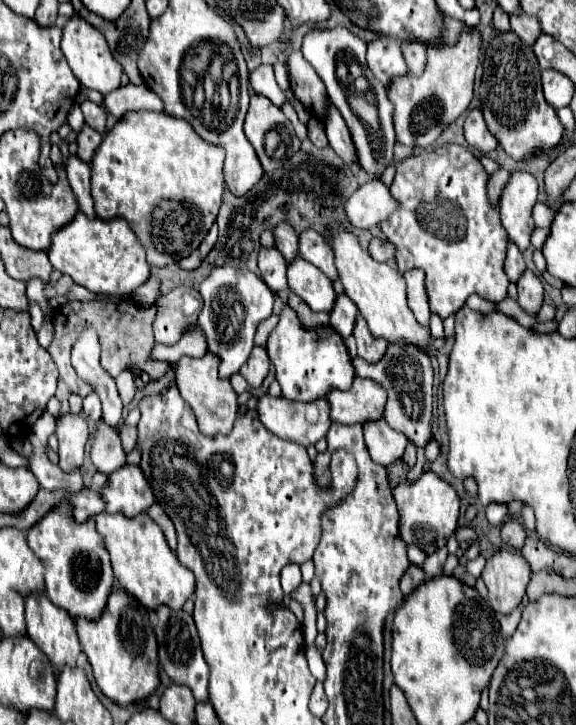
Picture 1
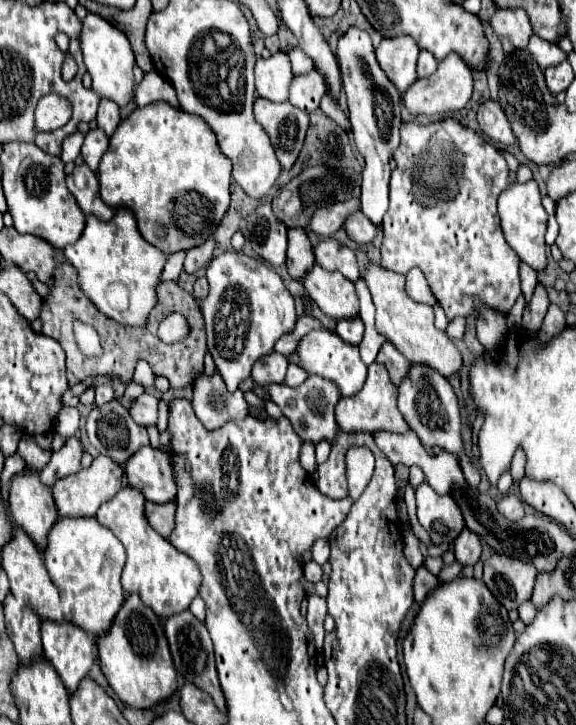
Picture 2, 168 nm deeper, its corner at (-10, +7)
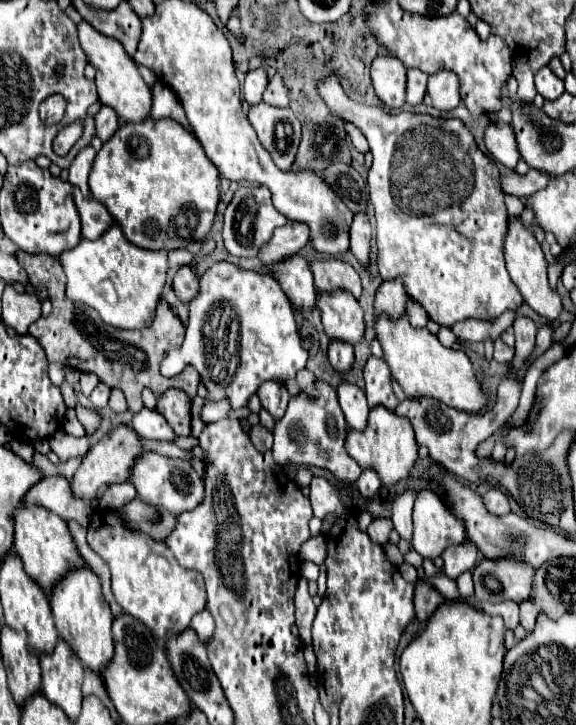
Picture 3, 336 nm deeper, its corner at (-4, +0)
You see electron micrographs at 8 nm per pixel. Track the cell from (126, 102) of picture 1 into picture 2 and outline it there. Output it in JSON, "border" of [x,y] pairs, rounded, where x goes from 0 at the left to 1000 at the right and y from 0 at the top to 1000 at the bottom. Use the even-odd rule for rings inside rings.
{"border":[[[257,99],[250,110],[236,119],[236,146],[250,149],[267,141],[292,141],[302,149],[313,149],[299,116],[281,105],[274,105],[271,99]]]}

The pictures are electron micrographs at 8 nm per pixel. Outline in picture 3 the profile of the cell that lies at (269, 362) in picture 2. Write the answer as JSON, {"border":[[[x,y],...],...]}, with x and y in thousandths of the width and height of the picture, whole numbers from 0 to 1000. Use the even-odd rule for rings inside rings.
{"border":[[[462,526],[448,534],[448,542],[444,542],[455,553],[455,561],[465,564],[472,570],[476,578],[486,578],[497,567],[497,559],[500,559],[500,537],[486,528],[486,526]]]}

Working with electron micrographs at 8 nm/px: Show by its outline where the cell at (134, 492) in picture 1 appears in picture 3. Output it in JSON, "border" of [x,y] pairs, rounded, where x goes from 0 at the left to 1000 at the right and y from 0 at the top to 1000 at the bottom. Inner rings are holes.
{"border":[[[247,625],[233,636],[226,647],[226,666],[236,672],[236,680],[250,694],[285,699],[299,710],[333,705],[354,686],[354,666],[347,655],[330,644],[326,636],[285,630],[274,625]]]}

